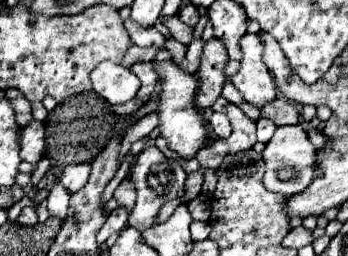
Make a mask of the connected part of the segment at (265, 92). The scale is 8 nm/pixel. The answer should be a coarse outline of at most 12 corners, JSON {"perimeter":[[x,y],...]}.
{"perimeter":[[258,34],[240,38],[242,60],[230,78],[244,100],[264,106],[276,86],[262,64]]}

